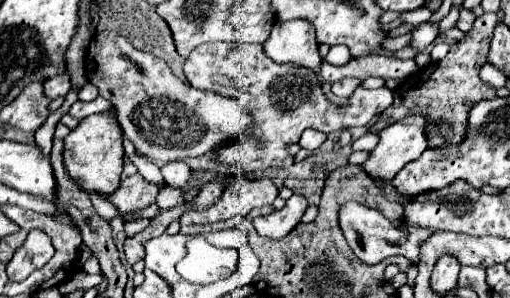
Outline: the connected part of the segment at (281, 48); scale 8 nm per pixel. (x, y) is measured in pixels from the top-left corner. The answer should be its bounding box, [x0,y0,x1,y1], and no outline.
[264,19,322,71]

